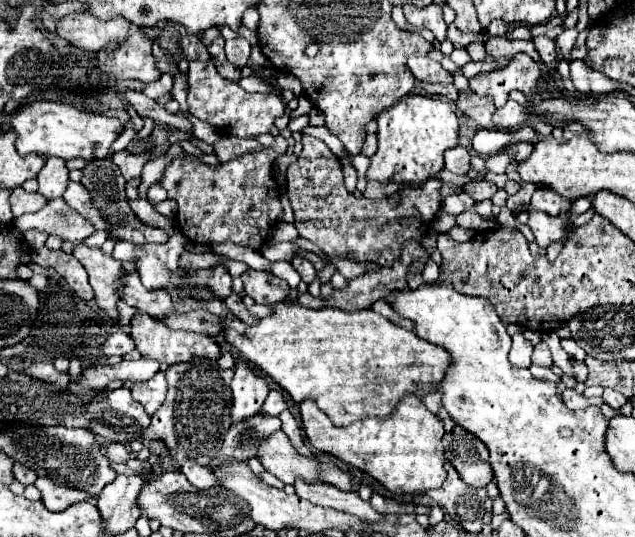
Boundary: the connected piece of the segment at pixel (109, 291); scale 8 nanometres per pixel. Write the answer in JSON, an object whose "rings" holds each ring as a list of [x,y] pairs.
{"rings":[[[81,243],[73,249],[73,257],[89,273],[89,283],[95,291],[97,305],[101,309],[105,309],[111,319],[115,319],[117,317],[115,305],[119,301],[119,295],[115,293],[115,283],[121,275],[133,271],[135,265],[133,263],[119,263],[111,255],[105,255],[101,247],[87,247],[85,243]]]}

